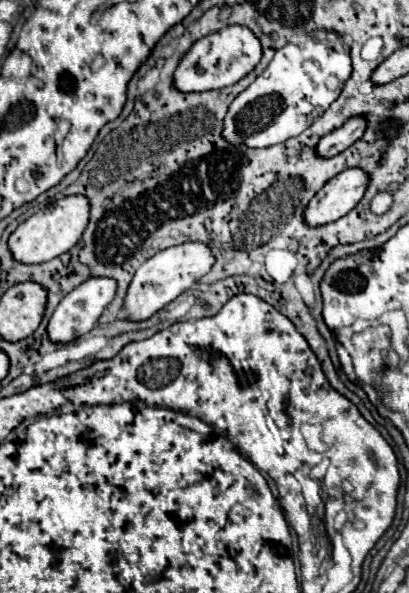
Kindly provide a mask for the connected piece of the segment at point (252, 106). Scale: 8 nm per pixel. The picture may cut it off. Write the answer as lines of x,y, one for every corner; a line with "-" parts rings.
316,30
308,34
308,40
304,44
286,44
280,48
268,68
244,90
240,92
234,102
230,104
226,116
224,116
224,126
222,126
222,138
228,144
244,144
248,148
268,148
274,144
282,144
292,136
298,136
304,132
316,118
320,118
326,108
338,98
344,82
348,80
352,72
350,64
350,46
342,40
342,36
326,30

